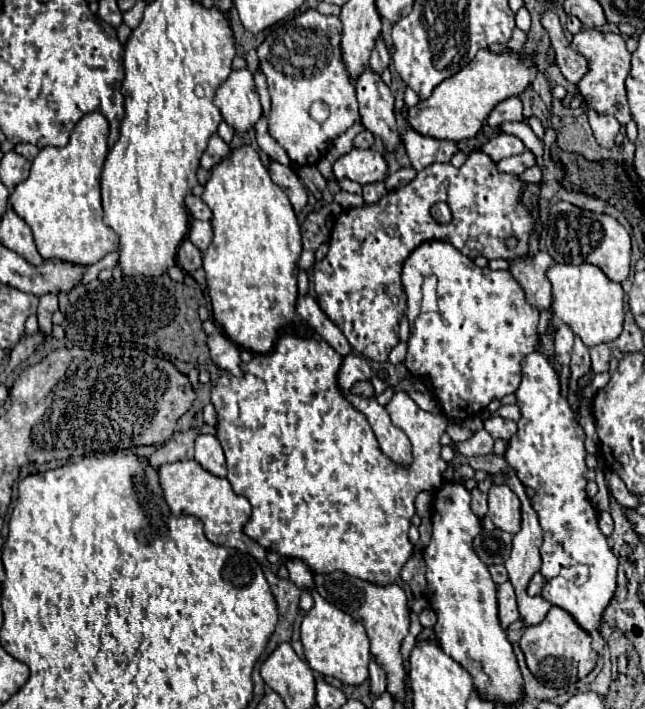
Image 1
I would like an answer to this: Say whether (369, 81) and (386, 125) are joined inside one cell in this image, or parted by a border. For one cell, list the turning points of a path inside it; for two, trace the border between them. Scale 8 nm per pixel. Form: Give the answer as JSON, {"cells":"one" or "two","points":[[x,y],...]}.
{"cells":"one","points":[[375,127]]}

